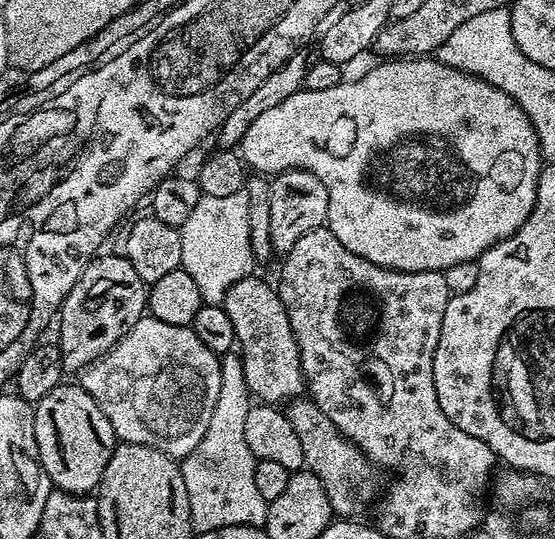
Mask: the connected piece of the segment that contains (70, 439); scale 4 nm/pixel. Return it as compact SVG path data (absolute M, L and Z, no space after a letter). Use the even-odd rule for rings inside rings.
M61 383L45 395L45 399L34 402L35 407L35 438L37 439L37 451L39 462L49 475L52 486L66 493L82 493L91 495L98 490L99 480L105 475L105 463L113 455L117 444L117 438L109 419L105 419L105 411L97 407L93 395L83 390L82 384L67 385Z

